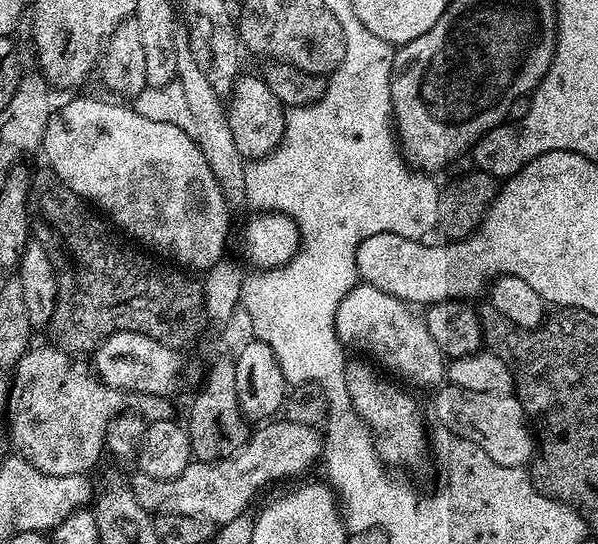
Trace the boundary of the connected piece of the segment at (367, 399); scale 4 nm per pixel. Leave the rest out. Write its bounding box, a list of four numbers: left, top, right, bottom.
[345,357,427,468]

